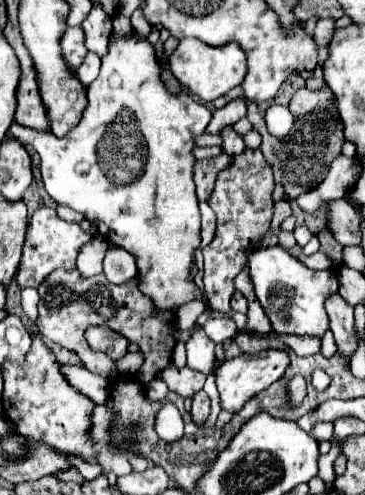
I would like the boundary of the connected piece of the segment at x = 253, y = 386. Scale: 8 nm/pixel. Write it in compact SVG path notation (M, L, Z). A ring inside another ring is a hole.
M267 349L267 351L261 351L257 355L243 353L239 357L225 361L223 365L219 365L215 369L217 389L221 395L221 407L231 411L231 413L237 413L237 409L241 409L241 405L245 405L245 401L249 401L249 397L261 393L271 383L281 379L285 375L287 367L289 367L289 353L283 349Z

